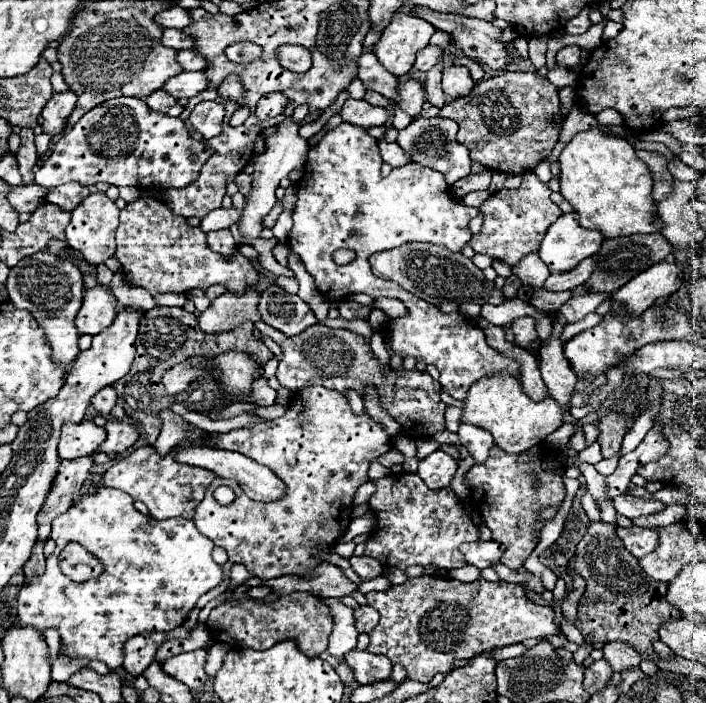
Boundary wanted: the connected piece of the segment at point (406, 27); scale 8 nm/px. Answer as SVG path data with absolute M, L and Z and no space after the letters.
M394 12L372 52L390 74L404 76L412 70L416 52L428 46L432 34L434 28L426 20L404 12Z

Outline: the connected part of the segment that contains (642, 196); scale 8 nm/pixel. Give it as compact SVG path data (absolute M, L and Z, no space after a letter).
M606 126L580 132L560 154L560 194L572 204L580 216L580 226L600 230L604 238L630 236L630 234L652 234L664 228L658 216L658 208L652 200L652 174L650 168L636 156L636 150L624 138L614 138L606 132Z

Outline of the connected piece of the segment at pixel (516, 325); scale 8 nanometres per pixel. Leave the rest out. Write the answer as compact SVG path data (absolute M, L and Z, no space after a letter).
M524 316L520 320L514 320L512 322L512 330L516 334L514 344L520 346L520 348L528 348L528 344L538 338L538 334L536 334L536 322L534 322L534 318L528 318L528 316Z

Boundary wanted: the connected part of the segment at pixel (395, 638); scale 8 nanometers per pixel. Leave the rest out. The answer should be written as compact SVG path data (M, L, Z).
M420 576L408 580L402 586L394 586L388 592L368 592L366 598L368 604L380 612L380 624L370 632L368 650L372 654L388 656L394 664L404 664L408 678L418 682L430 682L434 674L450 672L452 662L458 658L472 658L480 652L490 652L502 646L526 642L530 638L546 638L550 634L560 632L554 622L554 610L550 606L528 602L522 586L506 582L488 582L484 578L472 584L462 584L452 578L436 580L434 576Z

